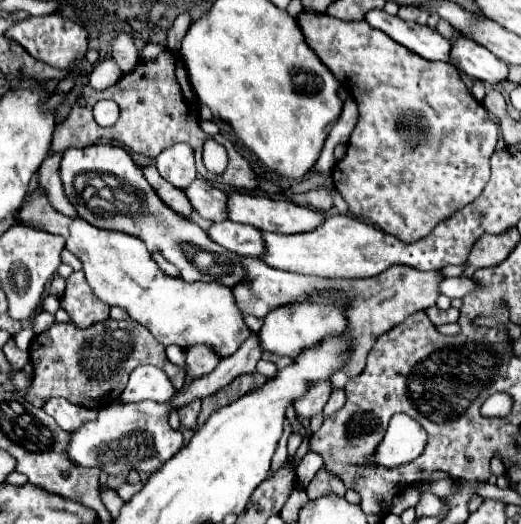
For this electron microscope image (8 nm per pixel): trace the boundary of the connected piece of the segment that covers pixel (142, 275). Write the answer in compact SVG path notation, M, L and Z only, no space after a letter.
M41 189L31 195L31 201L21 207L17 215L29 227L65 237L67 249L81 259L85 277L95 295L109 305L125 309L129 317L147 327L161 345L179 345L181 349L209 345L221 357L231 357L251 335L229 287L217 281L185 283L181 277L165 275L151 259L151 253L141 239L121 231L97 229L79 217L65 217L49 205Z

